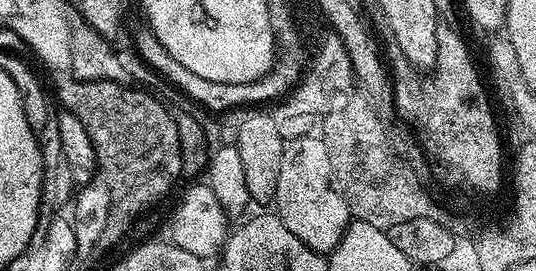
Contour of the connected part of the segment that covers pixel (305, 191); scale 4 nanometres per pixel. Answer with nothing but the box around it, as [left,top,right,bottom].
[272,135,352,254]

